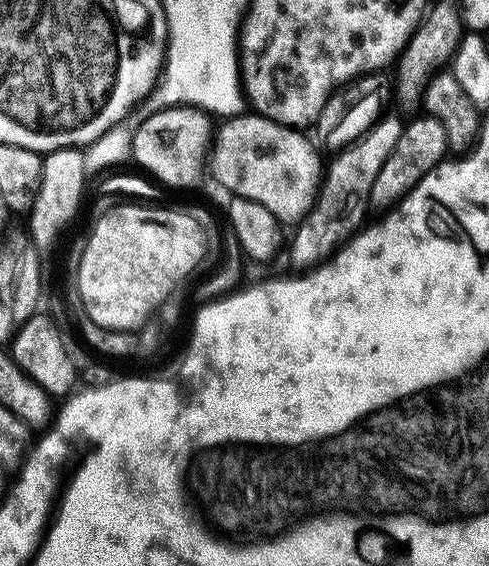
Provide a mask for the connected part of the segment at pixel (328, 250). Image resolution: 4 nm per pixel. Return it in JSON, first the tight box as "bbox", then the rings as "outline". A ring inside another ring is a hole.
{"bbox":[290,113,403,269],"outline":[[[389,113],[383,114],[361,139],[343,147],[331,158],[334,159],[331,163],[329,160],[318,189],[318,198],[314,200],[314,208],[293,228],[290,255],[298,269],[313,268],[331,258],[363,226],[366,207],[371,206],[372,184],[376,182],[380,169],[384,169],[388,153],[396,149],[396,141],[400,141],[403,126],[403,120]]]}

